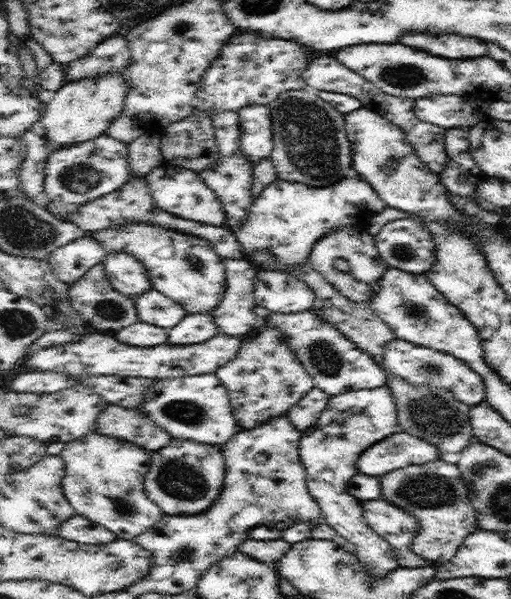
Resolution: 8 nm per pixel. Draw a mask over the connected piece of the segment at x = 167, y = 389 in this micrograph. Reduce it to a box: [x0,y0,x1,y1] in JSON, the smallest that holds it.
[142,373,244,446]

